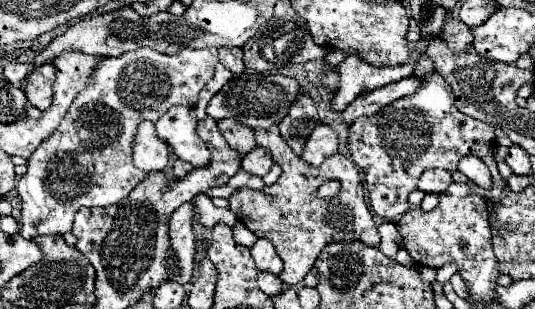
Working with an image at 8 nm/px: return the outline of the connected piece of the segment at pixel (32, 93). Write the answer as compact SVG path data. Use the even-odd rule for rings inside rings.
M48 62L38 68L32 68L30 74L26 74L26 84L22 86L22 90L28 102L38 110L48 110L48 106L52 104L52 82L54 66Z

